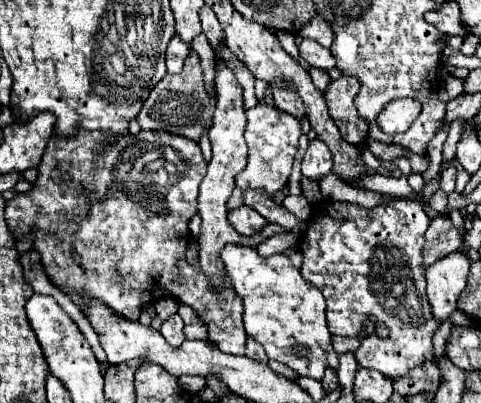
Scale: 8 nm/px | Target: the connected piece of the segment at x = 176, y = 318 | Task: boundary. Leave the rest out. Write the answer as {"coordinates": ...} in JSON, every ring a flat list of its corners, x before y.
{"coordinates":[[178,313,170,315,170,317,162,323,160,333,166,337,166,341,168,341,172,347,182,345,182,341,184,341,184,333,182,333,182,317,180,317]]}

